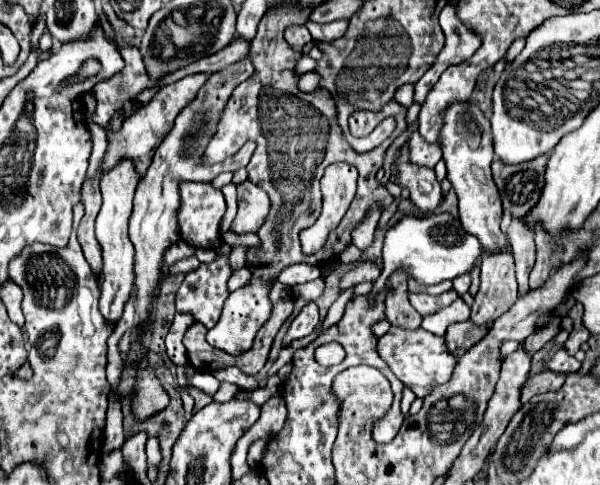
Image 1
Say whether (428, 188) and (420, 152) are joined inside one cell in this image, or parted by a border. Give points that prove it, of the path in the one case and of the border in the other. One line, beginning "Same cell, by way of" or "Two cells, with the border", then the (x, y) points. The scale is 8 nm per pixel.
Two cells, with the border (408, 141), (410, 148), (410, 161), (414, 163), (414, 165), (428, 166), (430, 169), (434, 169)

